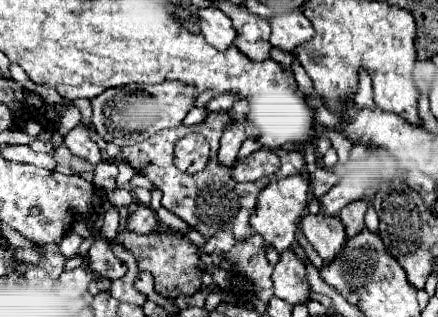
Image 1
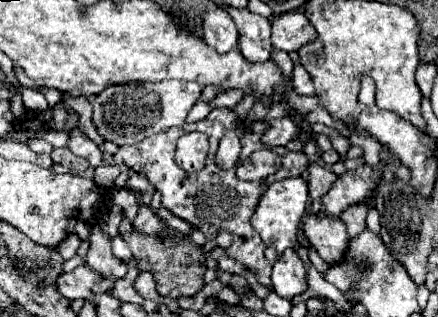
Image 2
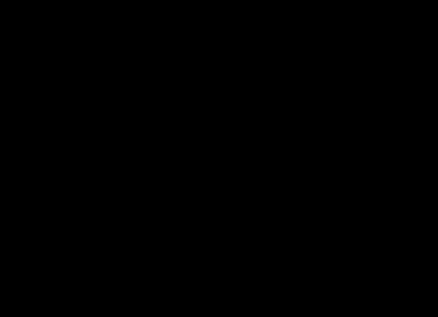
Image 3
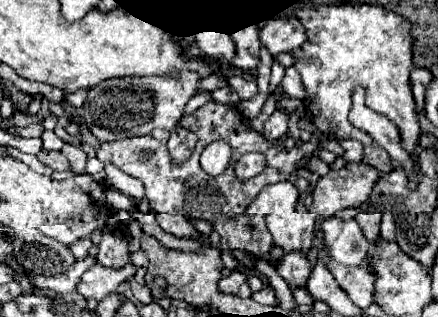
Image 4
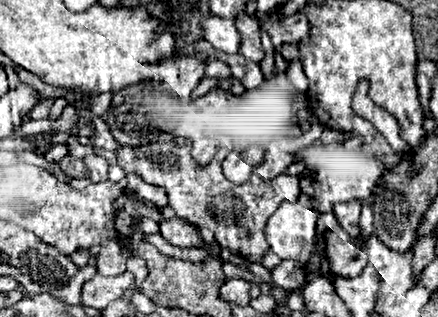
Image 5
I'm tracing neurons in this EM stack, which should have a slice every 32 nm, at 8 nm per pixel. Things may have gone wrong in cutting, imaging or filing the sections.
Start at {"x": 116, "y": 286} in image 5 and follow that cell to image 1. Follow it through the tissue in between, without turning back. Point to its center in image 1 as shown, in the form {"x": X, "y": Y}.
{"x": 72, "y": 285}

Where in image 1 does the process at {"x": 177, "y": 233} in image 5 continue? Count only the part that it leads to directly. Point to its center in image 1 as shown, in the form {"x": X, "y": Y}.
{"x": 143, "y": 221}

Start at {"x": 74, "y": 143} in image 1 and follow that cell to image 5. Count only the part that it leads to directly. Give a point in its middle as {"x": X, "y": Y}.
{"x": 98, "y": 166}

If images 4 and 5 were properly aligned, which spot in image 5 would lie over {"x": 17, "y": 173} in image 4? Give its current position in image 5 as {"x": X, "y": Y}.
{"x": 39, "y": 180}

